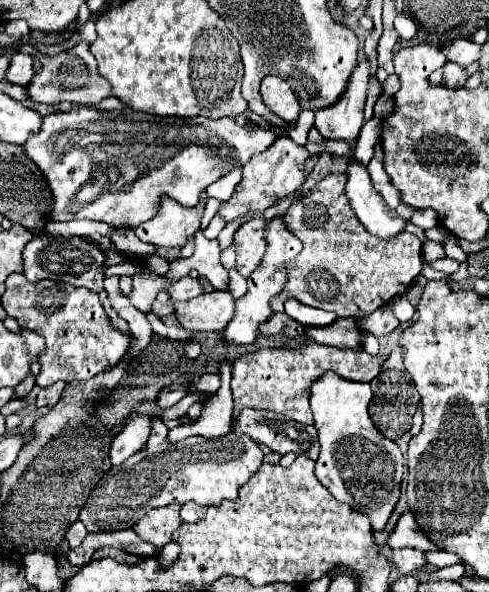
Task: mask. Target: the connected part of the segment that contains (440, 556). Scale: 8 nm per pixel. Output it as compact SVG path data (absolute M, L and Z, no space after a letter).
M425 551L425 561L433 567L447 567L453 563L459 563L459 559L455 559L453 555L447 555L447 551Z

